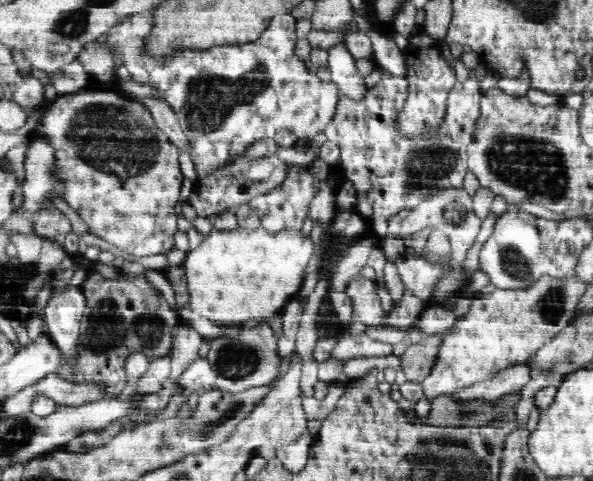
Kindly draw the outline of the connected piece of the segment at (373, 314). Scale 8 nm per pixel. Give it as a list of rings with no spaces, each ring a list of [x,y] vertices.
[[[359,275],[348,289],[348,296],[354,302],[353,319],[366,325],[380,325],[382,307],[376,293],[377,287],[372,281]]]

